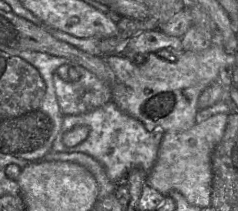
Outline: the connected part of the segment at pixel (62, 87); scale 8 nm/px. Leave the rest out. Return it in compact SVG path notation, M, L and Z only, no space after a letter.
M80 65L74 67L80 74L76 81L64 81L56 73L53 75L58 104L64 115L86 113L112 100L106 82Z

